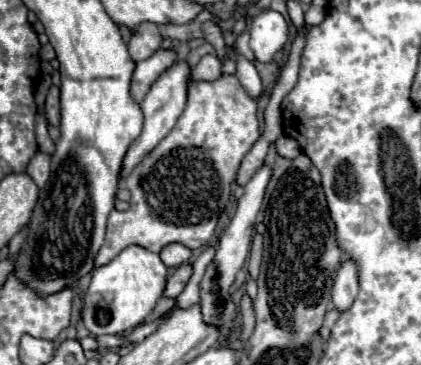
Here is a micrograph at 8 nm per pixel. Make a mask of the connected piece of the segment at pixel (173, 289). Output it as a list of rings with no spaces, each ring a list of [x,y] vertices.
[[[188,264],[178,266],[178,268],[174,270],[174,274],[172,274],[172,276],[168,278],[168,282],[166,282],[164,296],[166,296],[166,298],[176,298],[176,296],[184,290],[184,286],[186,286],[190,274],[192,274],[192,268],[190,268]]]

